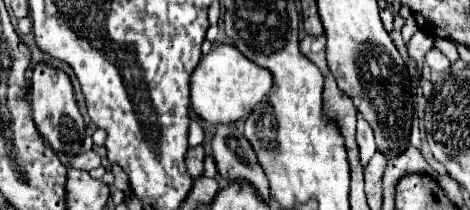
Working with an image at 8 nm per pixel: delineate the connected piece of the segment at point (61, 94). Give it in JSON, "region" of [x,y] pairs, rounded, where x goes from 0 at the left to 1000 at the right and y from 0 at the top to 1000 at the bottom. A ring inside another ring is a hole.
{"region":[[[79,300],[70,319],[70,376],[66,376],[66,510],[70,510],[70,576],[91,643],[91,662],[130,729],[164,738],[172,729],[172,681],[181,652],[181,576],[164,510],[151,376],[138,338],[117,329],[100,300]]]}

